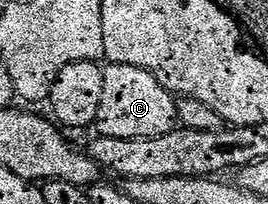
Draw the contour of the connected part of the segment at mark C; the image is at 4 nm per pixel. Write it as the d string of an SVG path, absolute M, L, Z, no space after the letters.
M108 63L103 66L104 74L102 75L102 97L100 106L98 107L98 115L96 116L95 128L101 137L153 137L158 133L168 133L176 124L176 103L177 98L168 92L166 87L162 87L162 83L158 83L158 79L154 79L154 75L150 71L146 71L142 67L134 67L127 63Z

